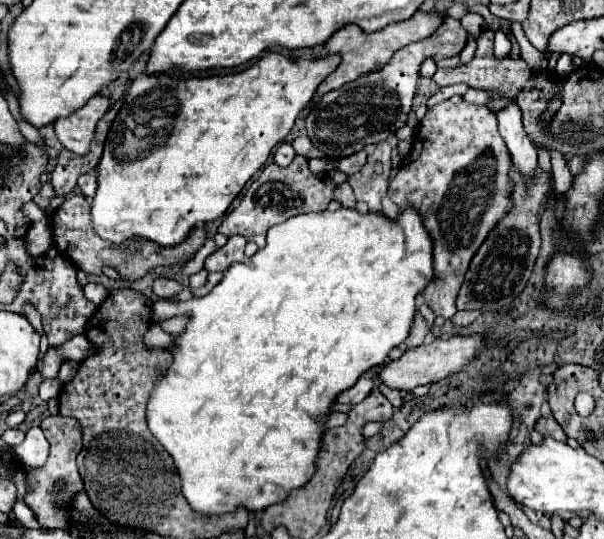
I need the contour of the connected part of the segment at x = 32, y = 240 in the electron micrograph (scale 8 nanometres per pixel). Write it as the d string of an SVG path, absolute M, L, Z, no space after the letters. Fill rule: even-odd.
M50 212L47 213L39 223L33 223L31 229L27 231L27 253L29 255L45 255L53 247L53 237L51 237Z

